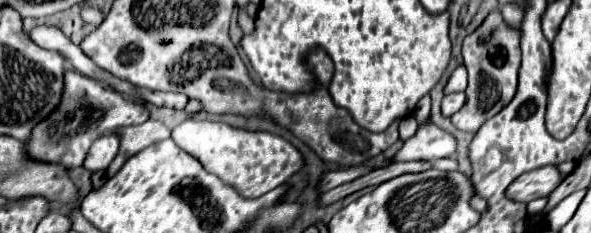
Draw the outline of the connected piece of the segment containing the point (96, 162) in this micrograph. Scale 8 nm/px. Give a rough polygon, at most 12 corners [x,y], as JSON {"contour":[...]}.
{"contour":[[115,134],[101,136],[87,152],[87,170],[105,170],[119,150]]}

